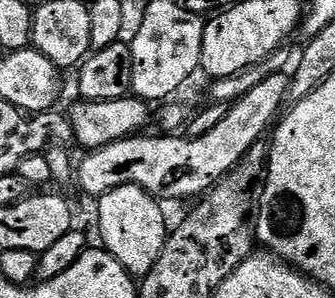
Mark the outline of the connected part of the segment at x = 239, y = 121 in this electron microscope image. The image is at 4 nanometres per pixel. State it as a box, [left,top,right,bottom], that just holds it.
[76,72,289,200]

